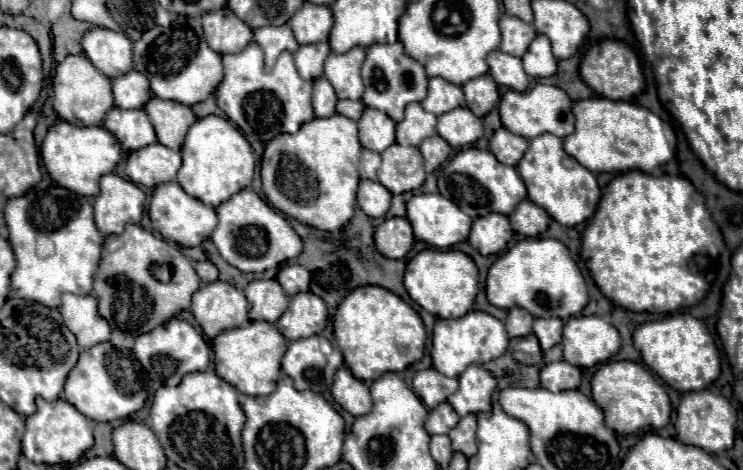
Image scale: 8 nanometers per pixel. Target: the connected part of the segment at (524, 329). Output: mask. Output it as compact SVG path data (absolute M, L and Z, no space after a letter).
M510 309L506 319L506 331L510 337L526 337L532 333L534 317L530 313L524 313L524 309Z

